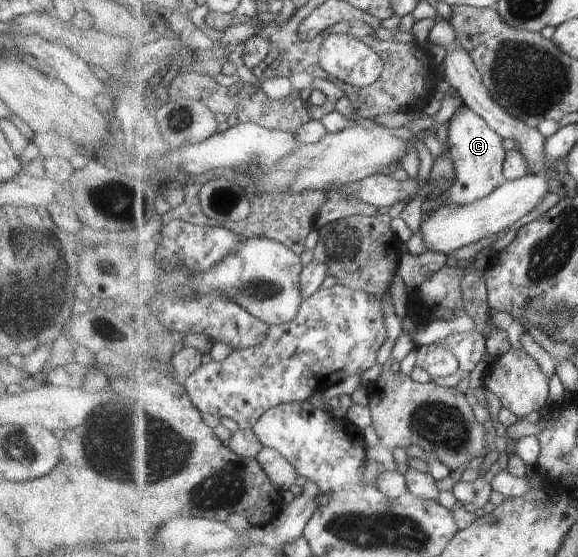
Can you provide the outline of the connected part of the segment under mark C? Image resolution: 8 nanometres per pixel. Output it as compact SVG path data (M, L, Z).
M461 104L447 123L447 145L453 160L455 182L436 196L433 200L425 200L422 212L438 209L439 206L469 204L490 195L498 186L504 184L503 165L507 154L504 149L504 138L488 125L488 122L468 106Z

